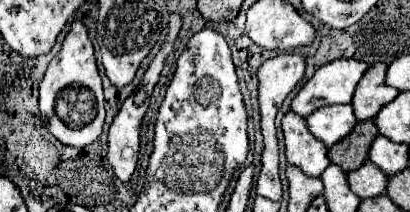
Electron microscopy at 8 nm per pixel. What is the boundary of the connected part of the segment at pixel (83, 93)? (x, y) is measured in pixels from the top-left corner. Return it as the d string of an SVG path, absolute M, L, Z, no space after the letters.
M73 22L69 34L63 40L61 52L51 60L45 78L39 86L39 110L47 130L65 146L85 148L93 144L105 122L101 76L95 64L95 52L87 38L87 30L81 22Z

